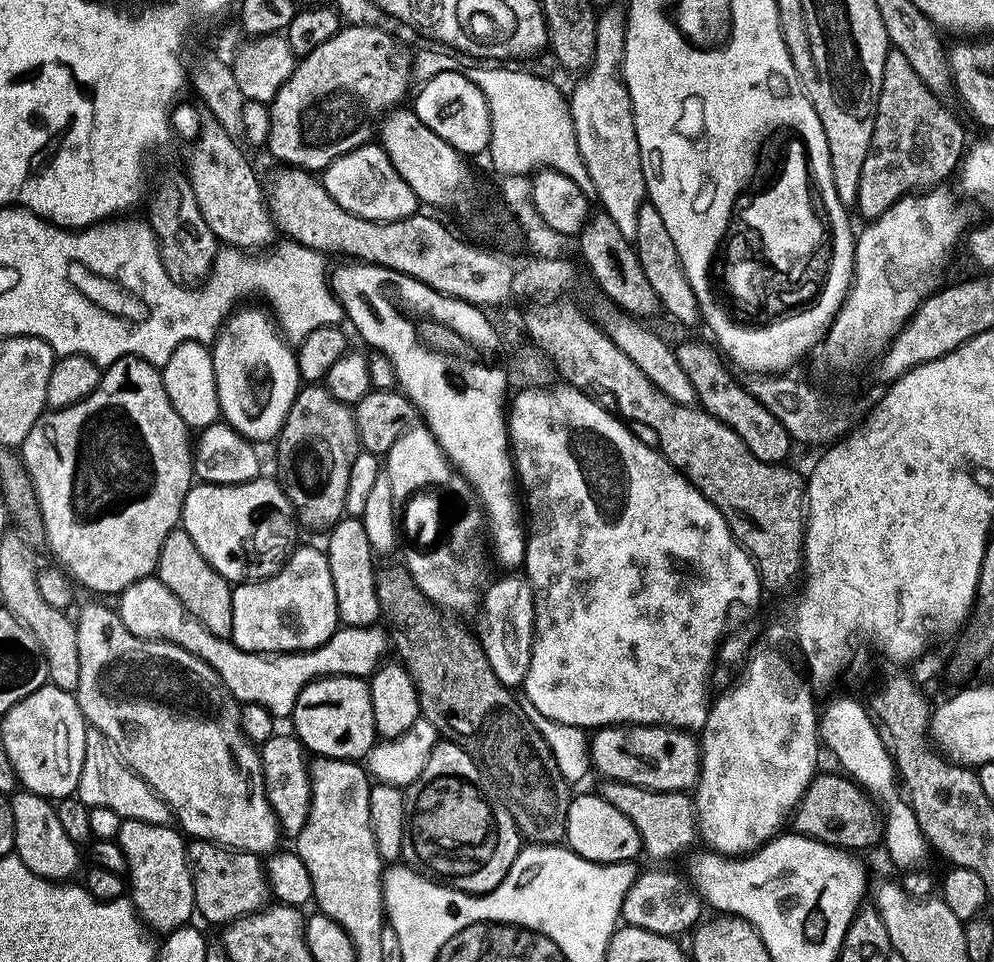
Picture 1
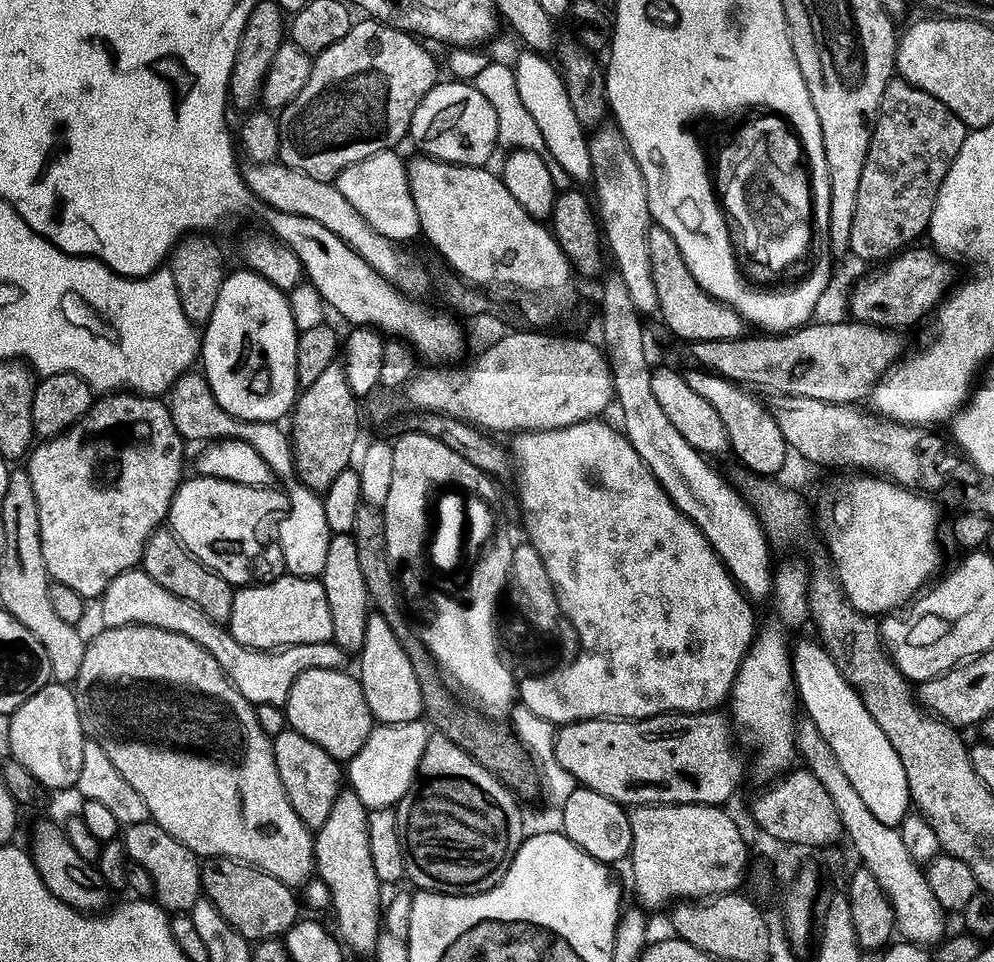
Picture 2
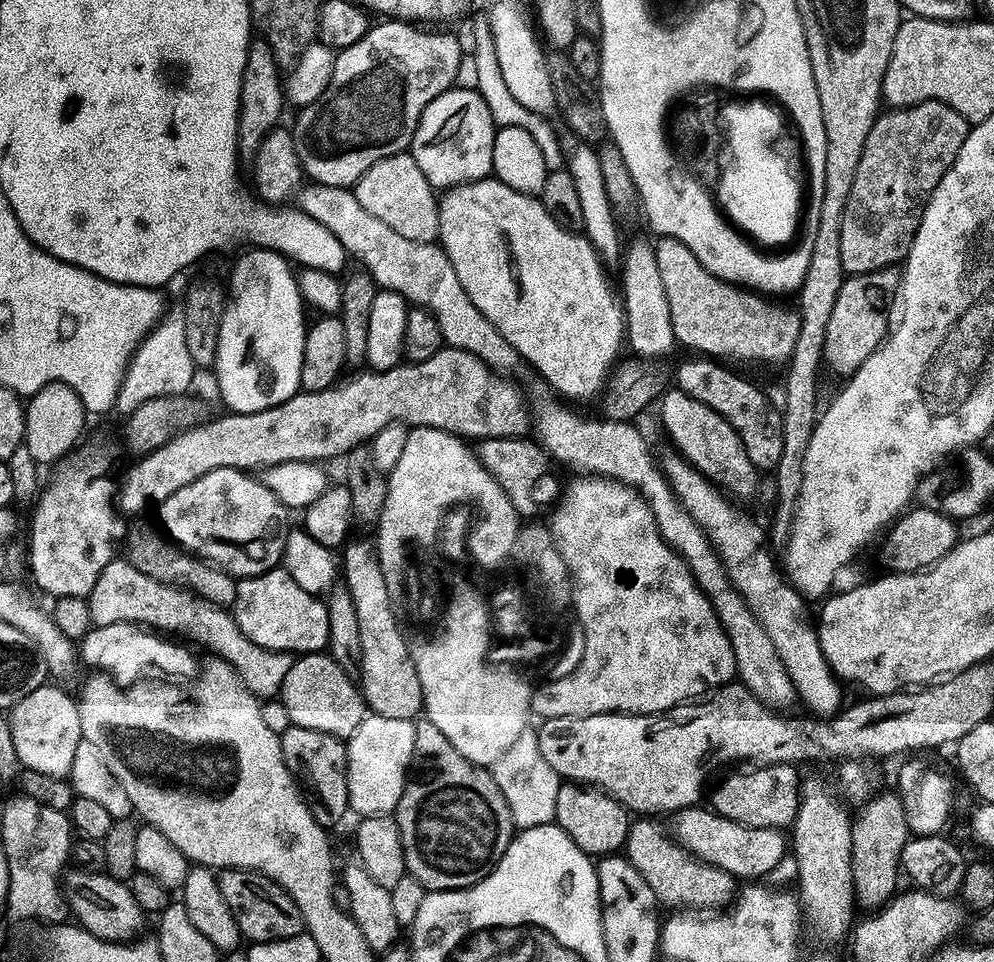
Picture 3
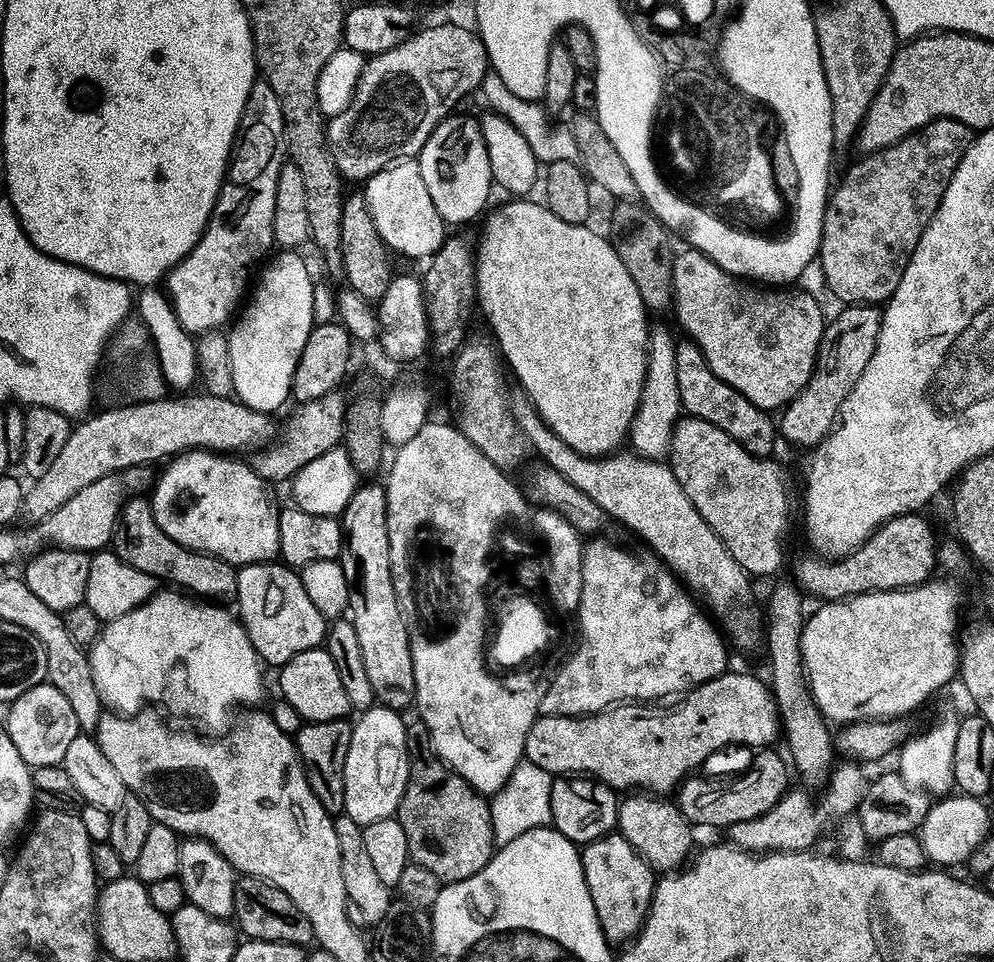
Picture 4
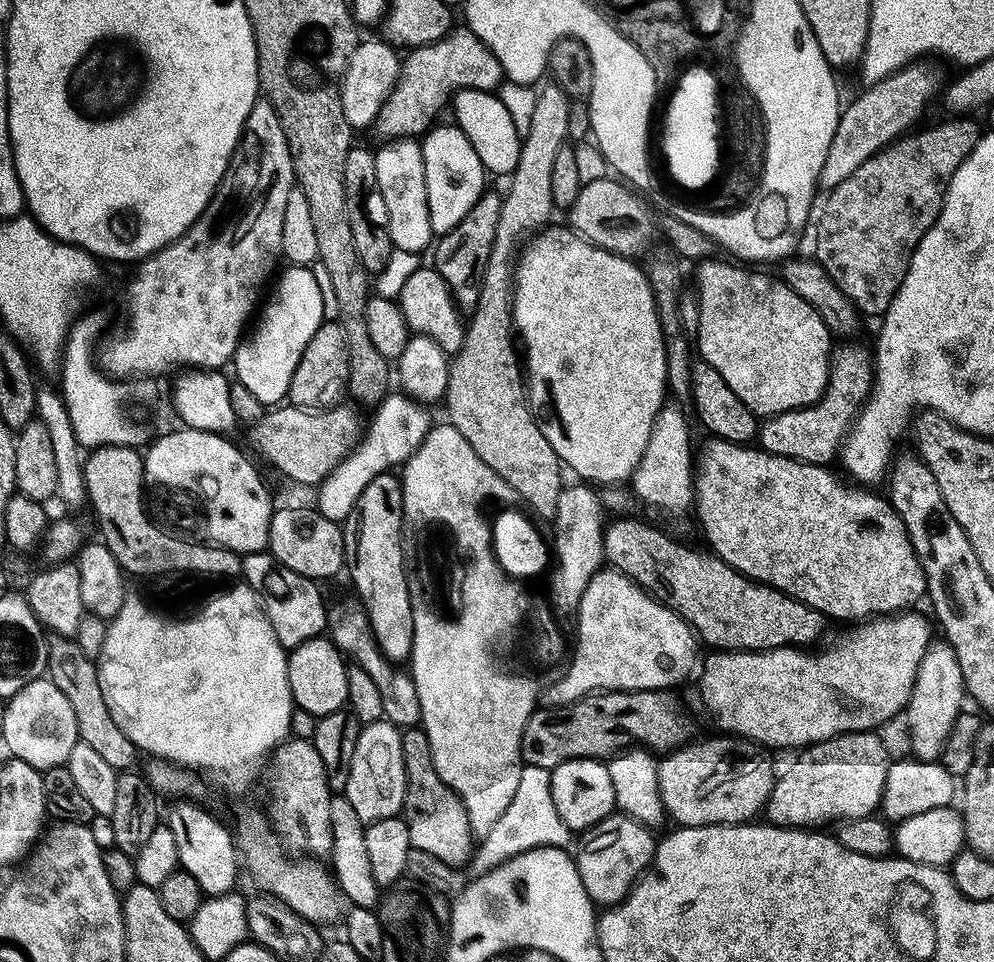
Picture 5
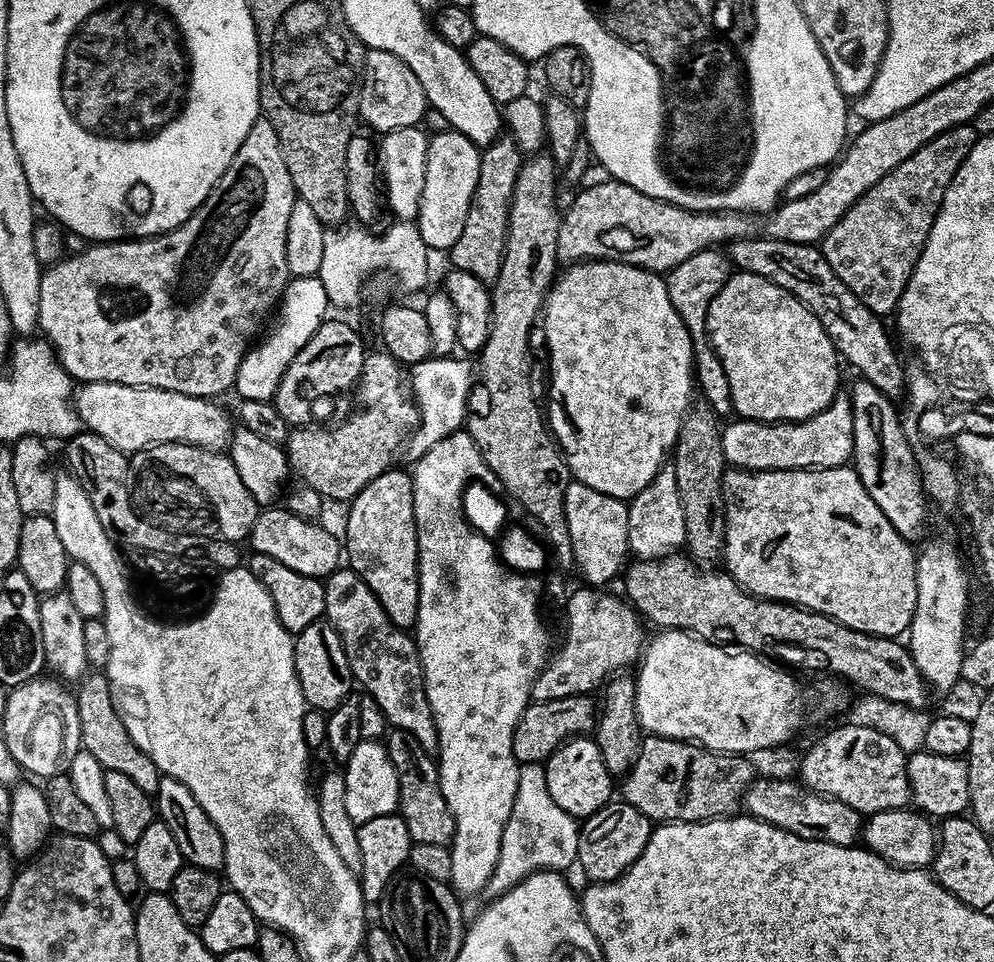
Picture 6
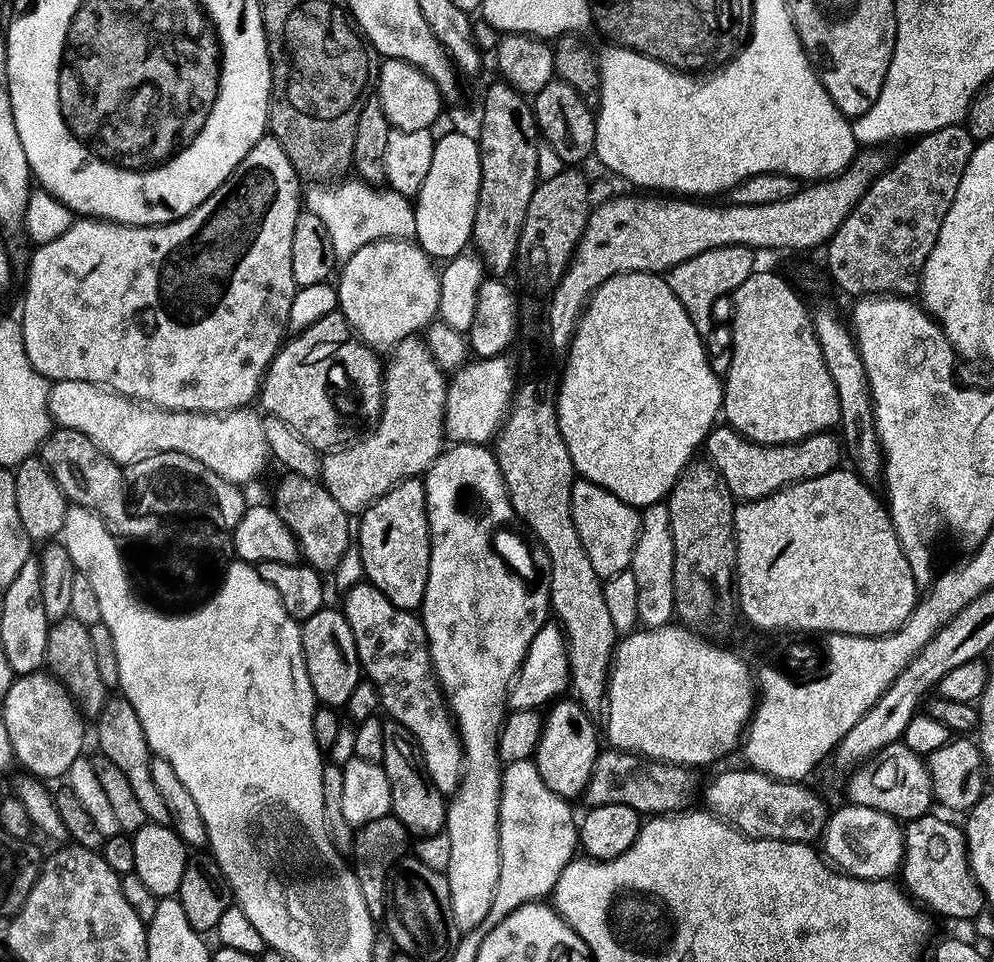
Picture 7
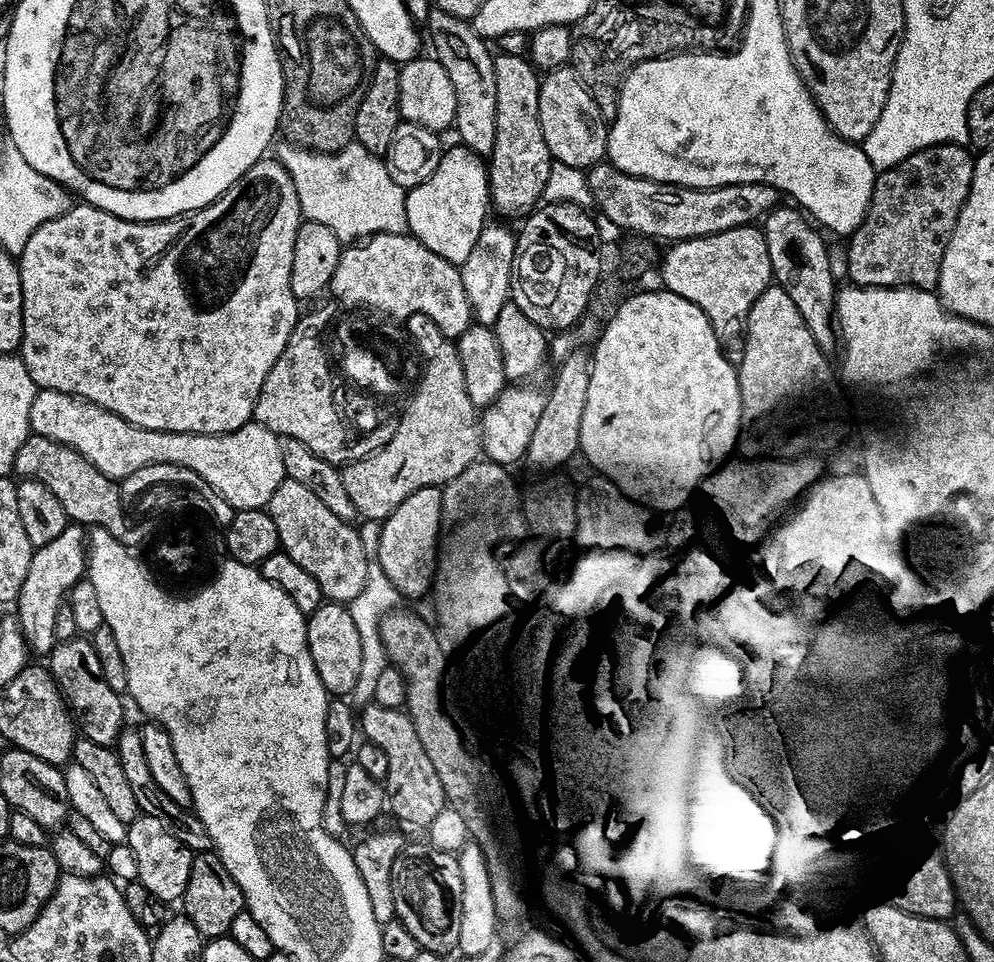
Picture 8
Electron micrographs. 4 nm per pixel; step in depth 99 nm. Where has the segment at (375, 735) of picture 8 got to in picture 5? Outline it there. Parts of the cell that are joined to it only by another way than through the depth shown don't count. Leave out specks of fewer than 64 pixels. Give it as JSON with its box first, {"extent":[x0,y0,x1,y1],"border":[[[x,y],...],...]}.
{"extent":[400,727,474,868],"border":[[[405,727],[400,733],[402,758],[405,760],[405,798],[402,818],[410,830],[412,847],[426,850],[452,868],[467,865],[474,855],[474,837],[466,806],[460,795],[438,778],[432,766],[428,737],[419,727]]]}

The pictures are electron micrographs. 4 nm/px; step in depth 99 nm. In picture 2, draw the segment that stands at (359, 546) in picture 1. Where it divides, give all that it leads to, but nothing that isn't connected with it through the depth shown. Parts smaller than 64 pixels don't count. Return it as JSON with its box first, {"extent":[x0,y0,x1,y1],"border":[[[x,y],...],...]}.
{"extent":[322,534,370,654],"border":[[[350,534],[333,535],[330,542],[322,583],[326,590],[326,602],[330,606],[331,643],[337,644],[346,654],[359,653],[366,638],[366,622],[370,615],[370,601],[362,569],[358,563],[358,549]]]}

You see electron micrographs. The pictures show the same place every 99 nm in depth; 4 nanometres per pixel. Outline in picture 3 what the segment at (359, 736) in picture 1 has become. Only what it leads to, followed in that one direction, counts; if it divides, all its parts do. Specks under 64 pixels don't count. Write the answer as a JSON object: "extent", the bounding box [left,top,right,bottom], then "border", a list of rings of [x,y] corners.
{"extent":[278,652,366,738],"border":[[[318,652],[293,659],[290,674],[286,674],[282,682],[278,699],[286,706],[293,724],[341,738],[354,735],[366,715],[366,705],[357,681],[343,672],[331,656]]]}

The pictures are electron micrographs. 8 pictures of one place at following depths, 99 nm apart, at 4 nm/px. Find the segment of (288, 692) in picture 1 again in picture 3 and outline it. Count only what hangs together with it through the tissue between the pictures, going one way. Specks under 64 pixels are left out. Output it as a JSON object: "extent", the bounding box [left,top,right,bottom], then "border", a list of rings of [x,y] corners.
{"extent":[86,558,293,698],"border":[[[117,558],[110,561],[102,570],[102,574],[98,574],[98,582],[94,582],[94,590],[86,599],[90,618],[97,628],[115,624],[135,624],[205,644],[209,648],[207,651],[227,662],[258,698],[275,697],[286,674],[290,674],[293,653],[275,652],[250,642],[250,638],[242,634],[235,615],[229,609],[206,602],[201,596],[195,596],[185,588],[175,588],[158,582],[142,574],[142,570],[129,564],[127,559]]]}

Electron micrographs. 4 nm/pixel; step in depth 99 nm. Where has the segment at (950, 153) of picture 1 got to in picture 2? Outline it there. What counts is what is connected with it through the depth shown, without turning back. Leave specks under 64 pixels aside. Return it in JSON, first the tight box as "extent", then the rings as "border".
{"extent":[850,78,969,261],"border":[[[903,78],[888,81],[882,94],[880,114],[872,128],[870,150],[866,150],[866,166],[862,166],[862,179],[858,181],[858,202],[854,206],[854,226],[850,226],[851,255],[860,260],[885,261],[909,247],[928,231],[928,223],[938,198],[938,190],[946,178],[952,163],[962,150],[962,142],[968,137],[969,127],[961,122],[946,105],[938,102],[923,88],[915,88]]]}

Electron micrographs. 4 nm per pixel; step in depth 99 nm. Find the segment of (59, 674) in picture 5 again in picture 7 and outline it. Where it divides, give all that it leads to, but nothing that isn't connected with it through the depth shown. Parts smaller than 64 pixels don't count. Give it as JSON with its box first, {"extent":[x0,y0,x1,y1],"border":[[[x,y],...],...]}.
{"extent":[94,695,171,825],"border":[[[113,695],[104,701],[104,708],[101,709],[100,715],[95,717],[94,724],[96,724],[96,744],[100,747],[99,755],[114,762],[114,766],[122,770],[122,775],[129,780],[148,821],[171,825],[170,810],[166,807],[162,794],[158,794],[158,785],[154,782],[152,773],[154,753],[146,742],[146,734],[142,730],[142,722],[138,722],[138,714],[134,714],[134,706],[130,706],[130,702],[124,699],[123,695]]]}

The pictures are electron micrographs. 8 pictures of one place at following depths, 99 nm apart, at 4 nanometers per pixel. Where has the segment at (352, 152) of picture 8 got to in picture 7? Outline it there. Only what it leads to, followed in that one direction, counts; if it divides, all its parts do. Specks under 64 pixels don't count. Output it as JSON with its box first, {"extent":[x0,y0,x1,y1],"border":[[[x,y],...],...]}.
{"extent":[306,179,416,257],"border":[[[351,179],[340,182],[345,184],[325,187],[328,188],[325,192],[312,192],[309,196],[307,193],[306,196],[307,211],[318,214],[318,218],[326,222],[326,230],[330,230],[330,242],[337,257],[350,257],[362,246],[376,244],[387,236],[393,236],[396,242],[402,242],[398,240],[404,240],[407,236],[408,239],[415,237],[416,209],[409,197],[391,190],[377,190],[359,179]]]}

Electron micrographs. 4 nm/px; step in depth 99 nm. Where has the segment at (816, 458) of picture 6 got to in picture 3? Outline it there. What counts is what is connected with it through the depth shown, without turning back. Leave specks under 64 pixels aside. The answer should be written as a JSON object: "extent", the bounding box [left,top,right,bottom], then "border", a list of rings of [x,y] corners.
{"extent":[824,267,902,378],"border":[[[895,267],[883,268],[880,272],[867,272],[862,276],[848,276],[834,298],[834,310],[830,310],[830,323],[826,325],[824,360],[826,368],[837,372],[841,378],[853,376],[865,358],[860,348],[869,347],[868,339],[884,328],[884,292],[897,291],[902,276]]]}

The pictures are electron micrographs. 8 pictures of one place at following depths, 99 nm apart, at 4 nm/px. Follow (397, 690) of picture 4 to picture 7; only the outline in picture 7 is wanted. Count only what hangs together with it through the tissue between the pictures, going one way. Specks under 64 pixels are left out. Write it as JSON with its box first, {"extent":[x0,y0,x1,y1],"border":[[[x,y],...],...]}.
{"extent":[359,479,430,613],"border":[[[423,479],[402,480],[359,517],[361,560],[367,583],[372,584],[396,608],[415,613],[424,603],[430,566],[430,530]]]}

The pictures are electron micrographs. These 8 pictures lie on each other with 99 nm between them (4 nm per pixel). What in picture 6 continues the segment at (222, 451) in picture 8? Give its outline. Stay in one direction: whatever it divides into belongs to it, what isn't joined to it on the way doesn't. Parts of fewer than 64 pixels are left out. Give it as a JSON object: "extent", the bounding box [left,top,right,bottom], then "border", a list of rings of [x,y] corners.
{"extent":[74,382,234,454],"border":[[[98,382],[85,383],[84,388],[75,393],[74,405],[83,427],[87,431],[98,434],[110,442],[119,452],[135,454],[151,448],[153,444],[193,444],[199,448],[224,450],[229,447],[230,437],[234,431],[234,424],[228,421],[228,416],[219,408],[219,403],[202,396],[187,396],[178,394],[174,390],[158,390],[157,388],[139,388],[125,384],[111,384]]]}

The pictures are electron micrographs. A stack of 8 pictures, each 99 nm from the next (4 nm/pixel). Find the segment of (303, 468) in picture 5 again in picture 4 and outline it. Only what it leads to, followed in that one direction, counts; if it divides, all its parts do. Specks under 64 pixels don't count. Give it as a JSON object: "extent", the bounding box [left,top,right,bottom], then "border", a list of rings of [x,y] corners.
{"extent":[23,394,273,525],"border":[[[192,394],[177,395],[177,400],[163,398],[131,402],[119,407],[108,406],[102,410],[105,412],[98,414],[96,412],[81,419],[73,427],[70,438],[66,438],[66,446],[62,446],[62,451],[59,452],[58,459],[50,466],[50,470],[46,470],[46,474],[35,477],[27,485],[24,494],[23,519],[25,521],[28,519],[29,525],[41,524],[46,517],[54,514],[54,510],[58,510],[58,506],[62,506],[70,498],[74,498],[74,494],[78,494],[78,490],[85,489],[90,483],[96,482],[112,472],[120,472],[128,467],[140,465],[152,466],[155,465],[155,460],[164,462],[189,450],[211,450],[217,454],[236,454],[239,453],[236,452],[239,448],[260,450],[273,439],[273,417],[269,413],[247,408],[232,396],[218,398],[207,394],[190,395]]]}

